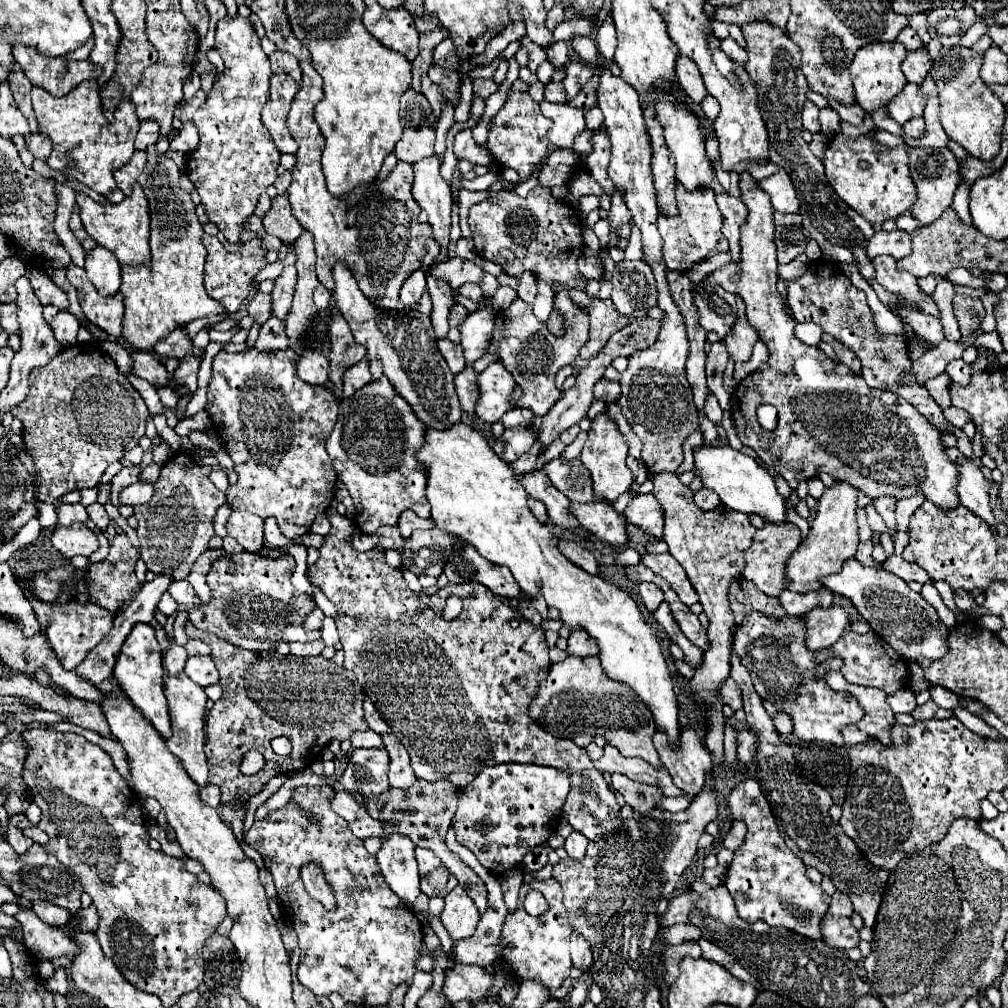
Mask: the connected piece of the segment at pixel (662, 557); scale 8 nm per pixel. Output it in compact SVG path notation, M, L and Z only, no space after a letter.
M667 552L665 554L645 554L641 558L641 562L649 570L653 570L653 574L667 580L685 606L691 606L697 602L697 594L685 574L685 570L679 566L679 562L675 562L675 558L671 558L671 554L667 554Z

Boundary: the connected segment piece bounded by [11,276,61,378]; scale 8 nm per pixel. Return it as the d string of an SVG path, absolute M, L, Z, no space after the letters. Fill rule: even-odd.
M25 276L19 278L15 282L15 288L19 294L17 308L19 308L21 328L21 350L13 358L11 376L25 378L31 372L31 368L45 366L47 360L51 360L55 354L59 354L61 346L59 346L59 342L55 342L50 325L45 324L45 318L41 314L43 306L37 300L29 280ZM47 352L51 354L51 358Z

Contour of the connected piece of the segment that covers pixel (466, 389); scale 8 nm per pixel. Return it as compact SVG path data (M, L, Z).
M471 364L465 366L463 372L459 372L455 376L455 392L459 396L459 402L461 402L461 408L473 418L475 416L475 404L477 404L477 398L479 398L479 390L477 390L477 372L473 370Z

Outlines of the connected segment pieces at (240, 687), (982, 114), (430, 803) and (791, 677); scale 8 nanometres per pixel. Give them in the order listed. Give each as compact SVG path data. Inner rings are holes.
M191 624L185 626L191 638L199 638L211 646L211 658L221 674L223 696L213 704L205 718L205 756L209 762L209 784L221 788L221 804L247 802L273 776L305 770L325 750L331 740L349 740L355 730L367 730L363 718L363 688L355 674L323 656L299 658L281 656L279 652L251 652L233 646L213 634L193 634ZM227 690L231 700L227 702ZM275 736L287 736L293 742L289 756L277 756L271 750ZM247 750L259 750L267 764L255 776L241 776L239 764Z
M951 46L951 48L941 48L939 56L933 62L931 74L939 84L939 100L941 100L939 120L943 130L951 140L961 144L969 156L989 162L999 154L1001 148L1005 106L979 78L981 64L983 64L983 54L973 52L971 48Z
M417 778L411 784L411 790L393 790L393 788L389 788L387 794L381 794L379 798L363 798L363 802L365 802L365 808L367 808L371 818L395 824L393 830L397 834L405 834L407 838L413 840L415 846L433 850L441 858L441 862L449 868L449 872L455 874L455 878L459 880L459 886L463 886L465 892L471 896L471 900L475 902L479 914L483 914L487 910L487 890L485 890L485 884L445 844L445 834L449 830L449 824L451 824L455 808L457 808L457 788L451 782L447 782L447 780L423 782L423 780Z
M751 612L733 634L733 648L749 670L753 686L763 700L775 704L777 710L787 712L793 718L793 734L799 740L821 740L843 746L841 728L859 722L863 710L859 702L847 692L833 692L825 680L815 680L815 656L805 646L805 624L803 618L785 616L781 620L769 618L759 612Z

